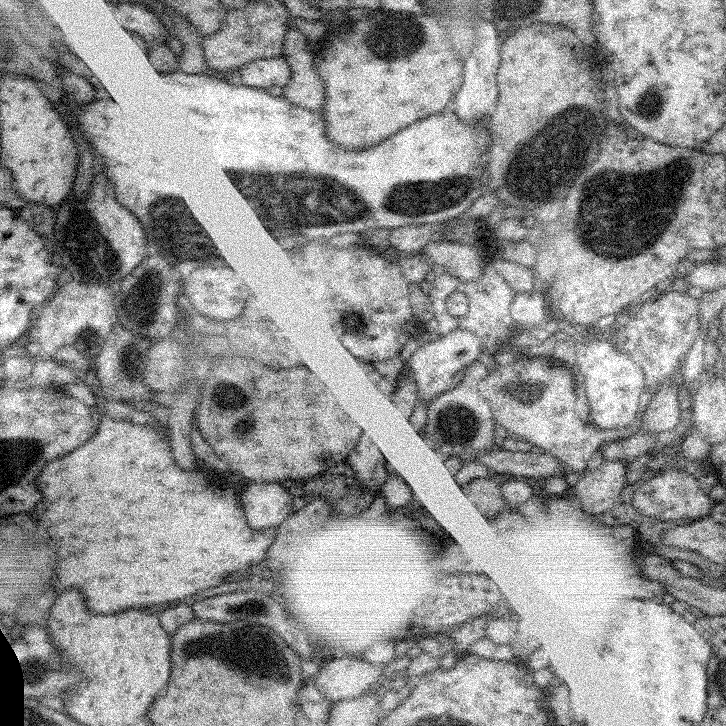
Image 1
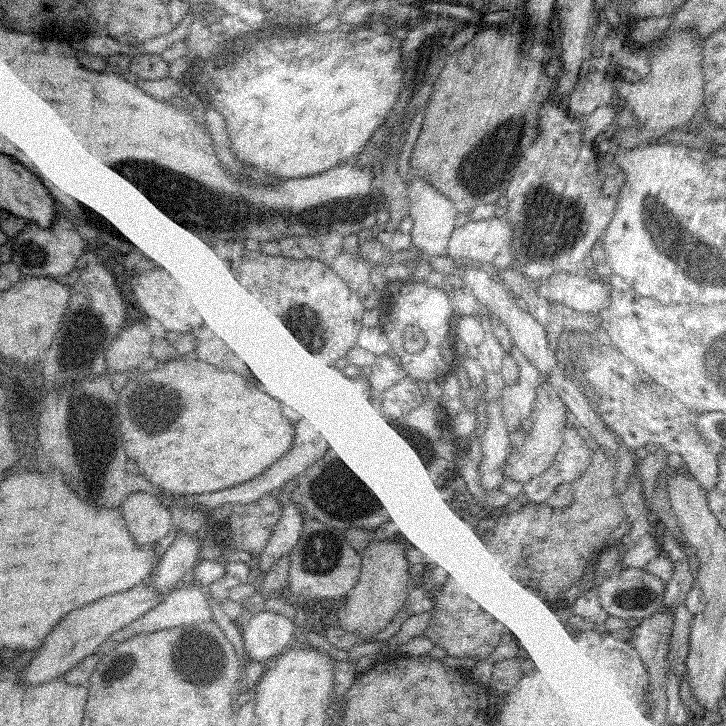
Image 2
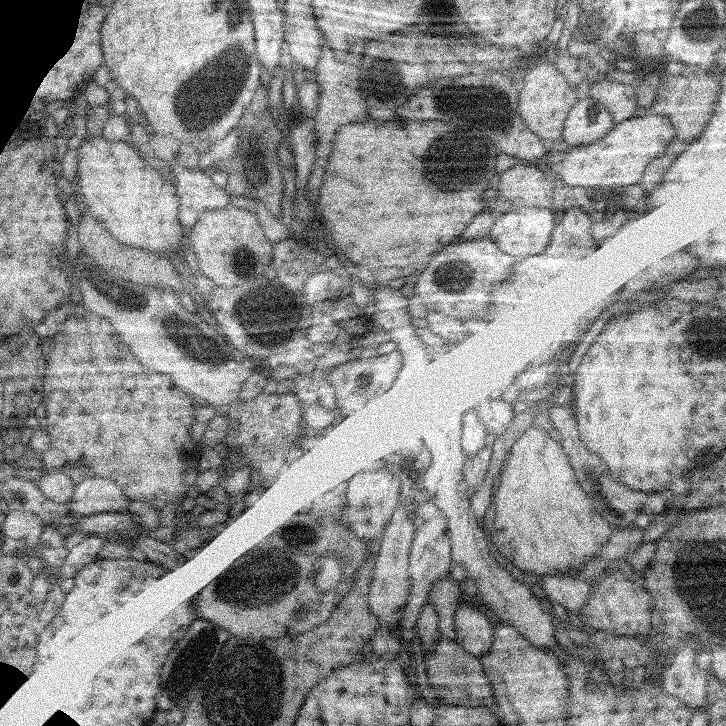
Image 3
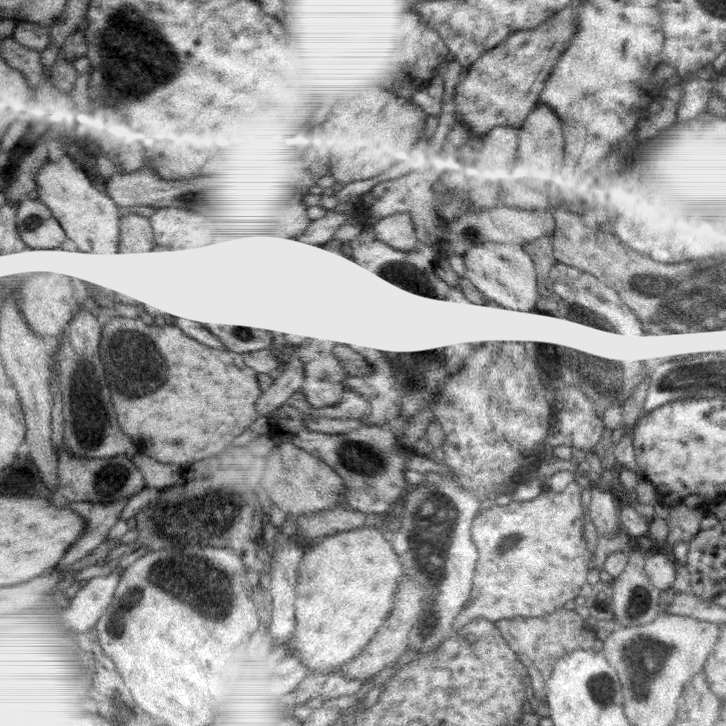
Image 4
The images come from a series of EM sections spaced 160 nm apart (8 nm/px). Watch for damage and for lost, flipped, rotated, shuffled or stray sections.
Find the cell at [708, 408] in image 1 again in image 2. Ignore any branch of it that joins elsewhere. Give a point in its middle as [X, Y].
[716, 633]

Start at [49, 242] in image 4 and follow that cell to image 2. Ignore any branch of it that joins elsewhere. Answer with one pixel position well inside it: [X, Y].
[40, 252]

